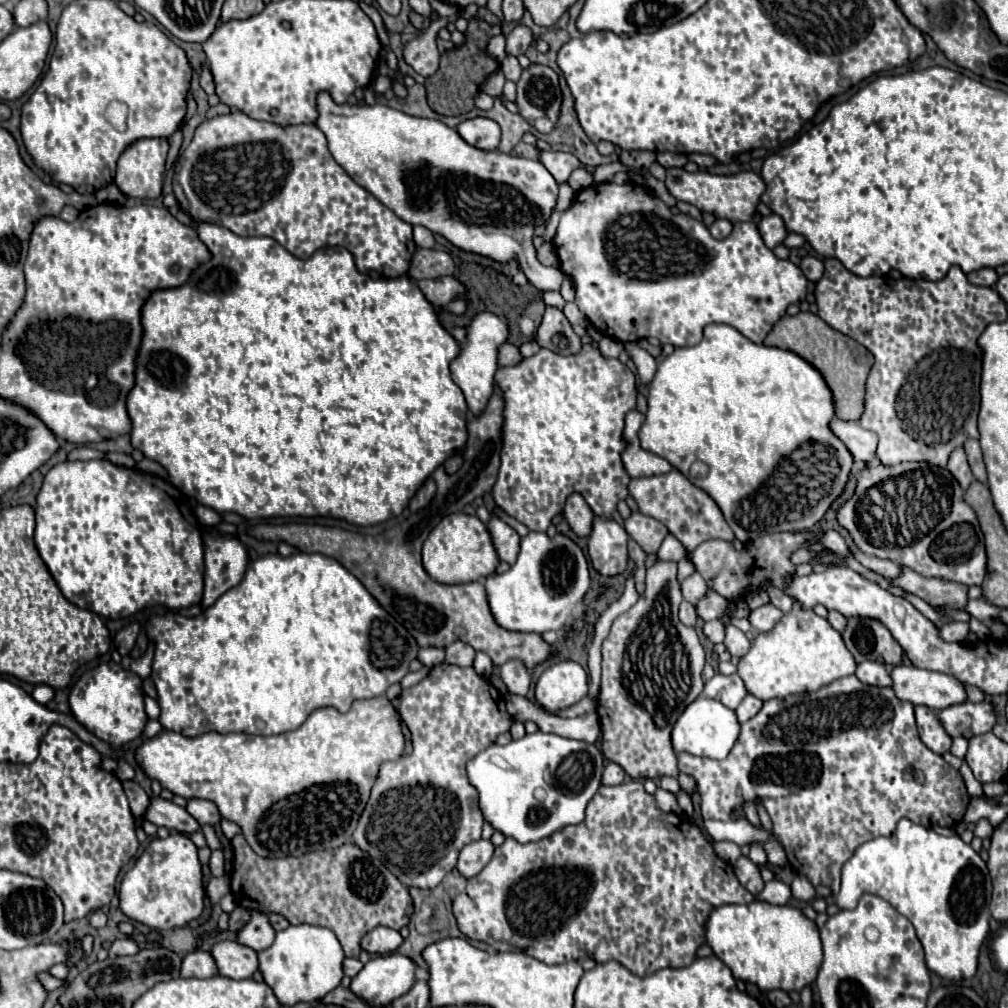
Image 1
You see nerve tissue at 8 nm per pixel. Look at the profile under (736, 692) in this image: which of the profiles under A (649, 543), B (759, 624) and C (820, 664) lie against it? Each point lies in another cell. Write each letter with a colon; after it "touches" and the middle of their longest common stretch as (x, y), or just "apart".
A: apart
B: apart
C: touches (743, 682)

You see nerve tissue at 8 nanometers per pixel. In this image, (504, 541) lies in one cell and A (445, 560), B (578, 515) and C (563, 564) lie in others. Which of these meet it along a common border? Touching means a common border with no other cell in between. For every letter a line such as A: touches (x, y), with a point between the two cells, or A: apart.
A: touches (492, 543)
B: apart
C: touches (518, 551)

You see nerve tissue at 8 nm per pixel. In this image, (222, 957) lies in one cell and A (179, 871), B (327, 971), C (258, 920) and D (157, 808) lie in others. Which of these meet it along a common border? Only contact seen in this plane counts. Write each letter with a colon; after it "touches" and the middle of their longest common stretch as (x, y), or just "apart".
A: apart
B: touches (258, 960)
C: touches (247, 945)
D: apart

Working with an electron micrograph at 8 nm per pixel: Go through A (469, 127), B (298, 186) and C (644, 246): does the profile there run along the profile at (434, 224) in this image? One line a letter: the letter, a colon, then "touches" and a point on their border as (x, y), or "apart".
A: touches (473, 145)
B: touches (358, 183)
C: touches (563, 272)

